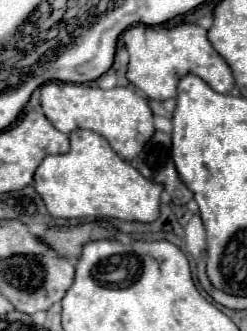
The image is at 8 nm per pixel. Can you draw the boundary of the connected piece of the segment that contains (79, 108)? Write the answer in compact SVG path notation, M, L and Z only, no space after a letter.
M53 81L41 87L41 107L51 125L63 133L89 129L103 135L123 161L133 161L155 133L153 113L147 99L137 95L131 87L113 87L105 91L95 85Z

